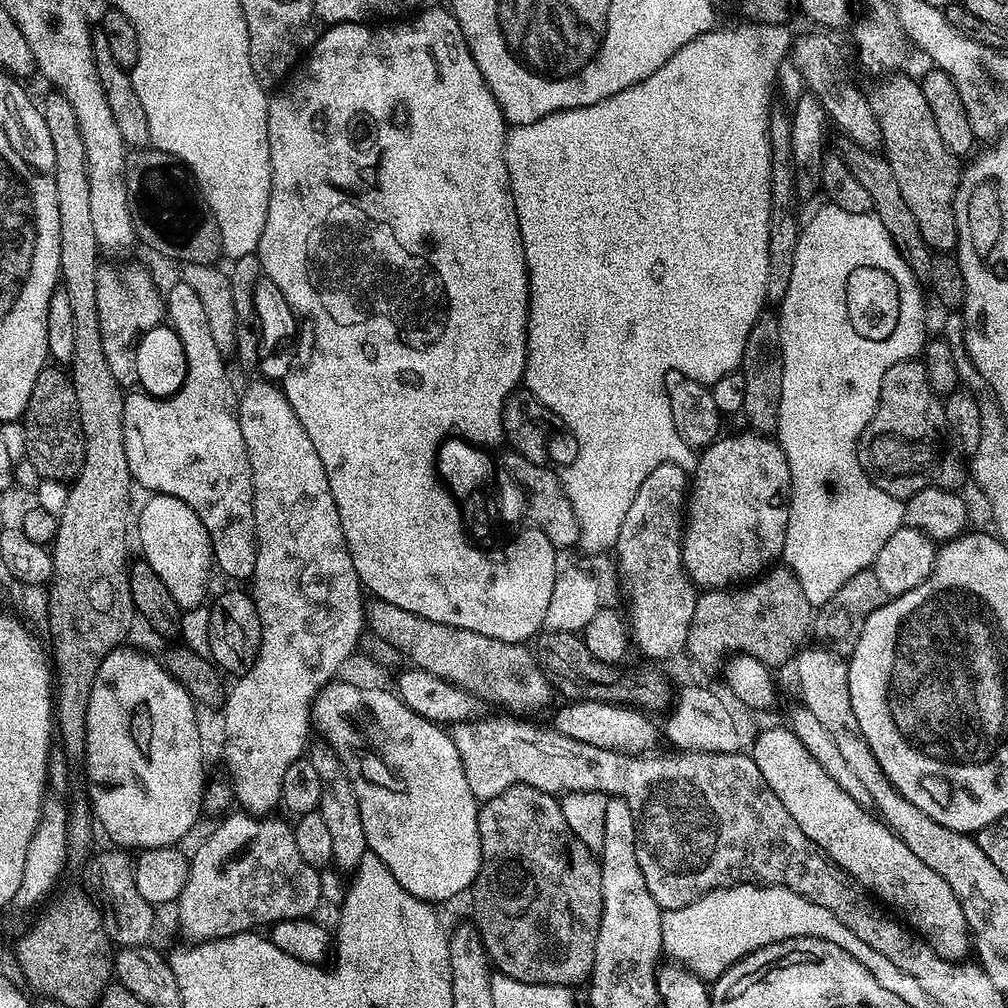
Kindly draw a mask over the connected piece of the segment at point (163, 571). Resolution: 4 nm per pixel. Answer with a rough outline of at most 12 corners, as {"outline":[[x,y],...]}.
{"outline":[[181,500],[140,508],[142,559],[181,610],[208,596],[206,526]]}

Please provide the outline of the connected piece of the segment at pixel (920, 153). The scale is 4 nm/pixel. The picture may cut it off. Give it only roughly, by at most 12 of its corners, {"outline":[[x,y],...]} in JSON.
{"outline":[[915,79],[872,100],[926,246],[957,247],[962,164]]}

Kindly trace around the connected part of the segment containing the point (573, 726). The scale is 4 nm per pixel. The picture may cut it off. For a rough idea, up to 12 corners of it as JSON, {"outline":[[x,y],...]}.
{"outline":[[576,700],[557,710],[564,737],[632,755],[657,745],[639,709]]}

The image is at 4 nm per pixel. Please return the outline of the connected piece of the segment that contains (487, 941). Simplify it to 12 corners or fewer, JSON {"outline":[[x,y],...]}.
{"outline":[[551,792],[479,805],[474,927],[523,984],[589,979],[594,854]]}

